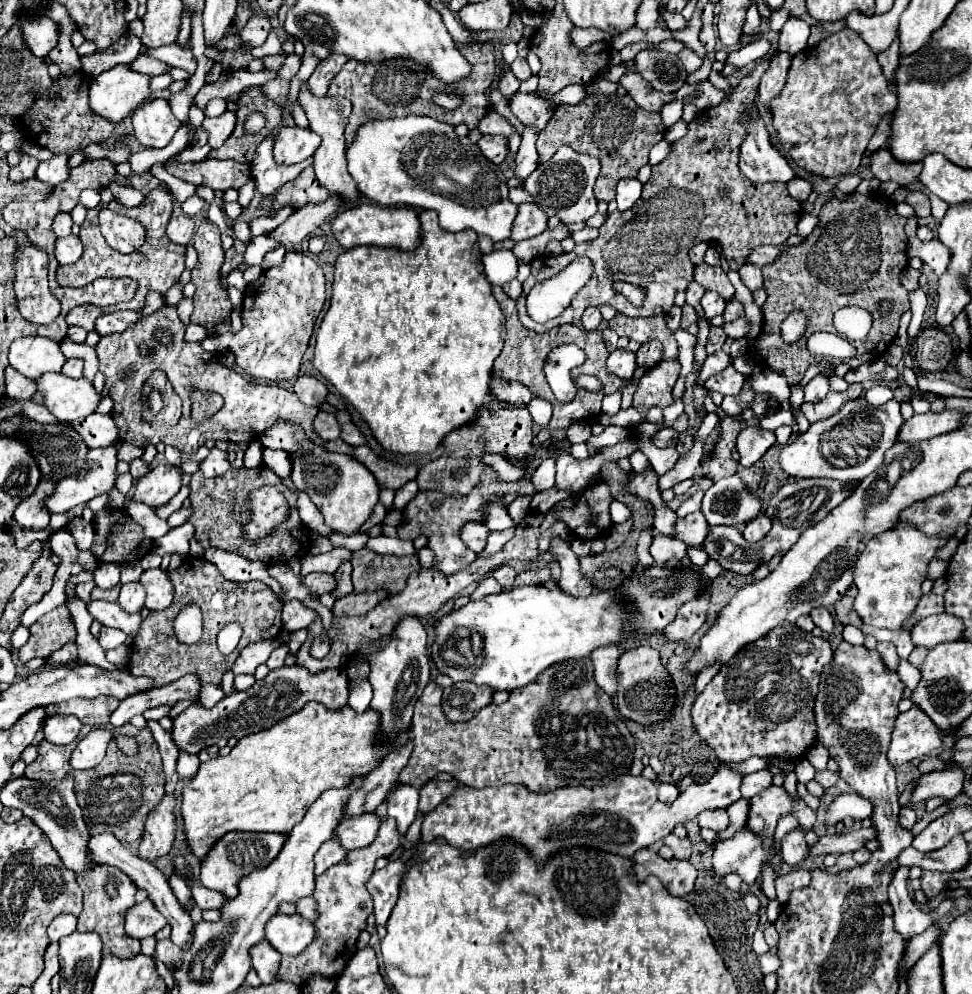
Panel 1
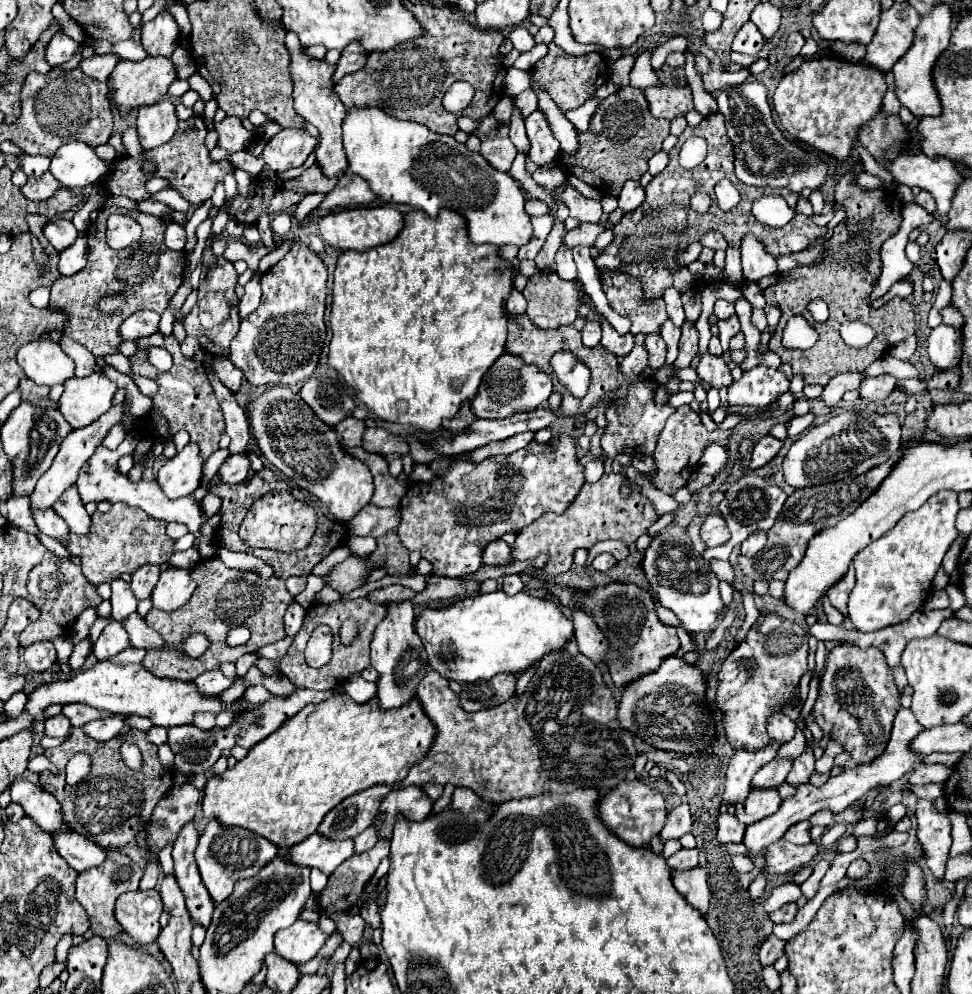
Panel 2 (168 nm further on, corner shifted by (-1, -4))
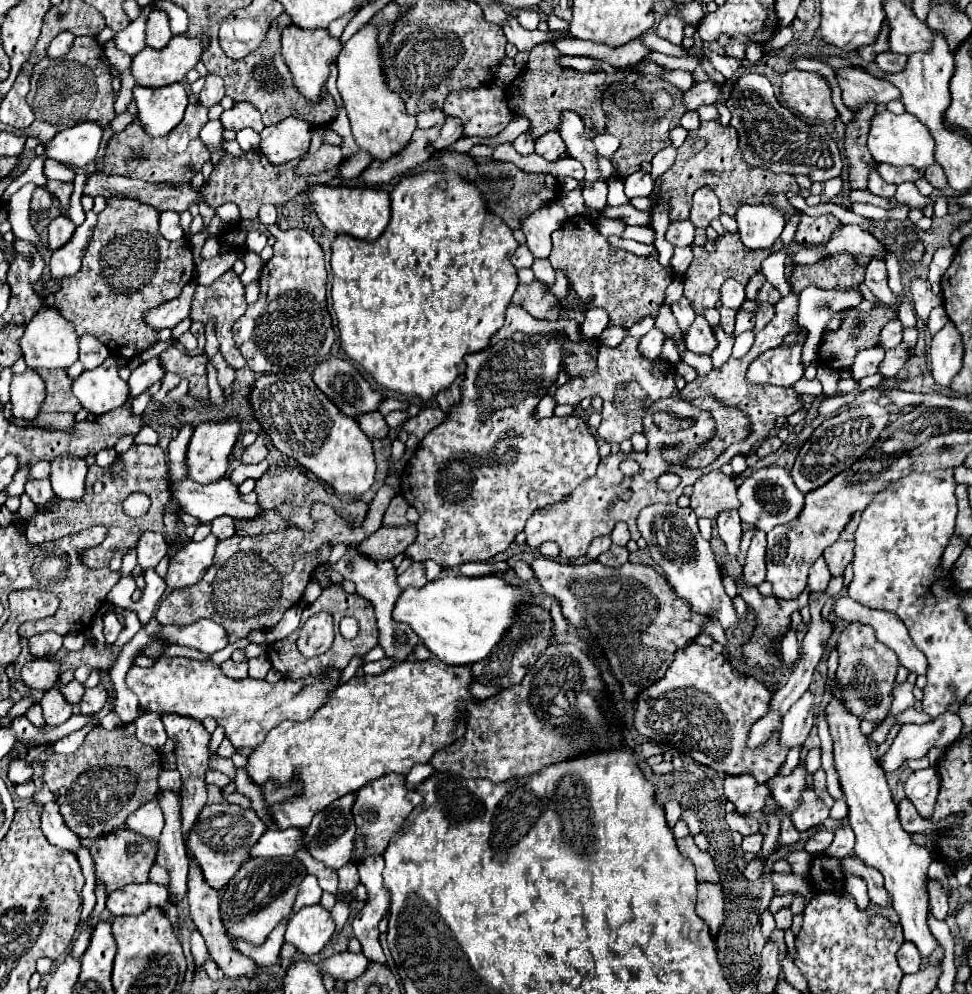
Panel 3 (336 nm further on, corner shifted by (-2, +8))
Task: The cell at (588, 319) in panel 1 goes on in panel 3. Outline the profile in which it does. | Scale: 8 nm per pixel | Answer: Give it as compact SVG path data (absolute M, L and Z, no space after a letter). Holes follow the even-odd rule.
M593 308L593 310L587 310L585 312L585 322L581 324L581 330L585 336L591 336L591 338L599 338L601 332L609 326L609 318L607 318L607 312L603 308Z

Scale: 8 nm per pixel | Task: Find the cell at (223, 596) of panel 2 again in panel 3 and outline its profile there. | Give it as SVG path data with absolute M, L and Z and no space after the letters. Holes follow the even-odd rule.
M381 486L377 496L369 504L363 524L357 526L347 526L347 522L339 518L331 506L313 502L311 504L311 516L315 518L313 532L303 532L299 528L290 526L259 538L231 536L223 542L217 542L215 558L207 574L195 586L179 588L171 592L167 598L163 598L155 610L155 618L159 622L195 622L199 618L211 618L227 630L229 644L249 636L253 630L265 630L265 628L271 630L281 620L283 612L301 600L303 590L311 580L311 570L319 566L315 558L303 560L303 554L313 556L313 552L325 542L329 542L331 546L339 542L359 544L361 540L379 530L381 518L395 494L397 494L395 488Z

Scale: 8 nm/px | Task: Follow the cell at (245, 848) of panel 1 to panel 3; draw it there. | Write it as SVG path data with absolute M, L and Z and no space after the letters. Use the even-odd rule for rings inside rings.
M213 804L205 806L199 814L195 828L189 832L187 848L197 858L205 882L215 890L221 890L245 864L245 860L249 860L251 848L265 834L265 830L267 826L261 822L255 810L241 808L239 804Z

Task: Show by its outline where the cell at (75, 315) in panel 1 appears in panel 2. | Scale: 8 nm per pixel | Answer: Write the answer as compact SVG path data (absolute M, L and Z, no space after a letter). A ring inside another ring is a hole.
M100 208L96 222L88 226L88 264L76 276L60 276L52 286L50 308L58 310L66 316L64 334L84 344L94 356L116 354L122 338L120 338L120 324L128 316L138 310L154 310L162 314L176 294L178 286L182 284L182 272L186 268L186 252L172 252L164 244L164 230L166 224L162 218L134 212L136 222L142 226L142 236L138 244L130 244L130 248L112 250L106 244L106 218L114 214L112 208ZM120 294L124 296L126 304L118 308L118 312L104 314L98 310L98 300L106 296Z

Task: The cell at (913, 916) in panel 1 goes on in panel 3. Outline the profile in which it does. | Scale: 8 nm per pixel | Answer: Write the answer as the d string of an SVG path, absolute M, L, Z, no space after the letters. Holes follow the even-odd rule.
M903 942L901 948L897 950L897 962L899 962L903 974L915 974L915 972L919 972L921 956L919 956L915 944L911 944L911 942Z

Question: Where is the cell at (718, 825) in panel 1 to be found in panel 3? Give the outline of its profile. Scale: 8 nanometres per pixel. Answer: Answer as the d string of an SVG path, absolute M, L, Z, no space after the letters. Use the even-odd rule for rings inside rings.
M737 810L729 812L725 820L727 820L727 824L729 824L731 830L735 830L735 832L739 832L739 834L743 834L743 836L759 832L759 826L761 826L755 818L751 818L751 816L743 816L743 814L739 814Z

